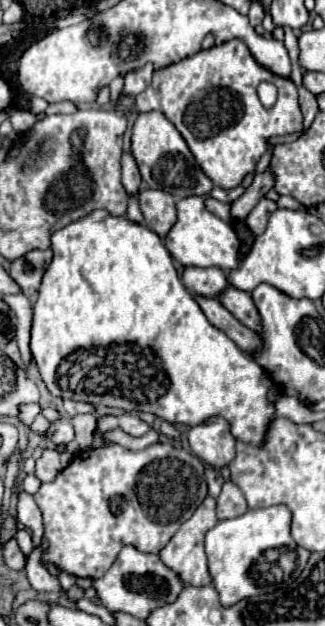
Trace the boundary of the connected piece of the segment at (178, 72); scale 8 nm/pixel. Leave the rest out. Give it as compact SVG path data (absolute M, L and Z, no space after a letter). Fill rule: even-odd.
M239 38L155 70L151 86L137 94L137 110L163 112L187 142L205 176L225 190L239 186L245 174L255 170L259 158L269 148L267 138L293 134L303 128L297 86L289 78L279 78L259 66ZM259 82L277 86L277 102L269 110L259 102Z

